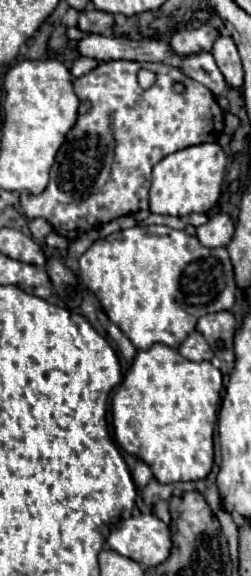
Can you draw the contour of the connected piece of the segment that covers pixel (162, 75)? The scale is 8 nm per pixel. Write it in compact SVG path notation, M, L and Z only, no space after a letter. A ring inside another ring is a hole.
M101 61L97 69L73 79L73 85L75 95L81 101L79 119L67 133L67 139L55 157L49 187L43 195L31 195L27 191L21 193L21 209L25 217L47 219L53 229L69 241L91 229L99 229L117 217L135 215L141 209L149 209L153 165L173 151L205 141L217 141L223 131L223 111L213 93L205 85L181 75L177 67L165 67L163 63ZM141 67L157 73L157 81L149 89L141 89L137 83L137 71ZM175 81L185 85L185 93L173 91ZM109 111L115 139L113 163ZM45 195L51 199L45 199ZM53 199L59 203L53 203ZM81 199L85 201L79 203Z

